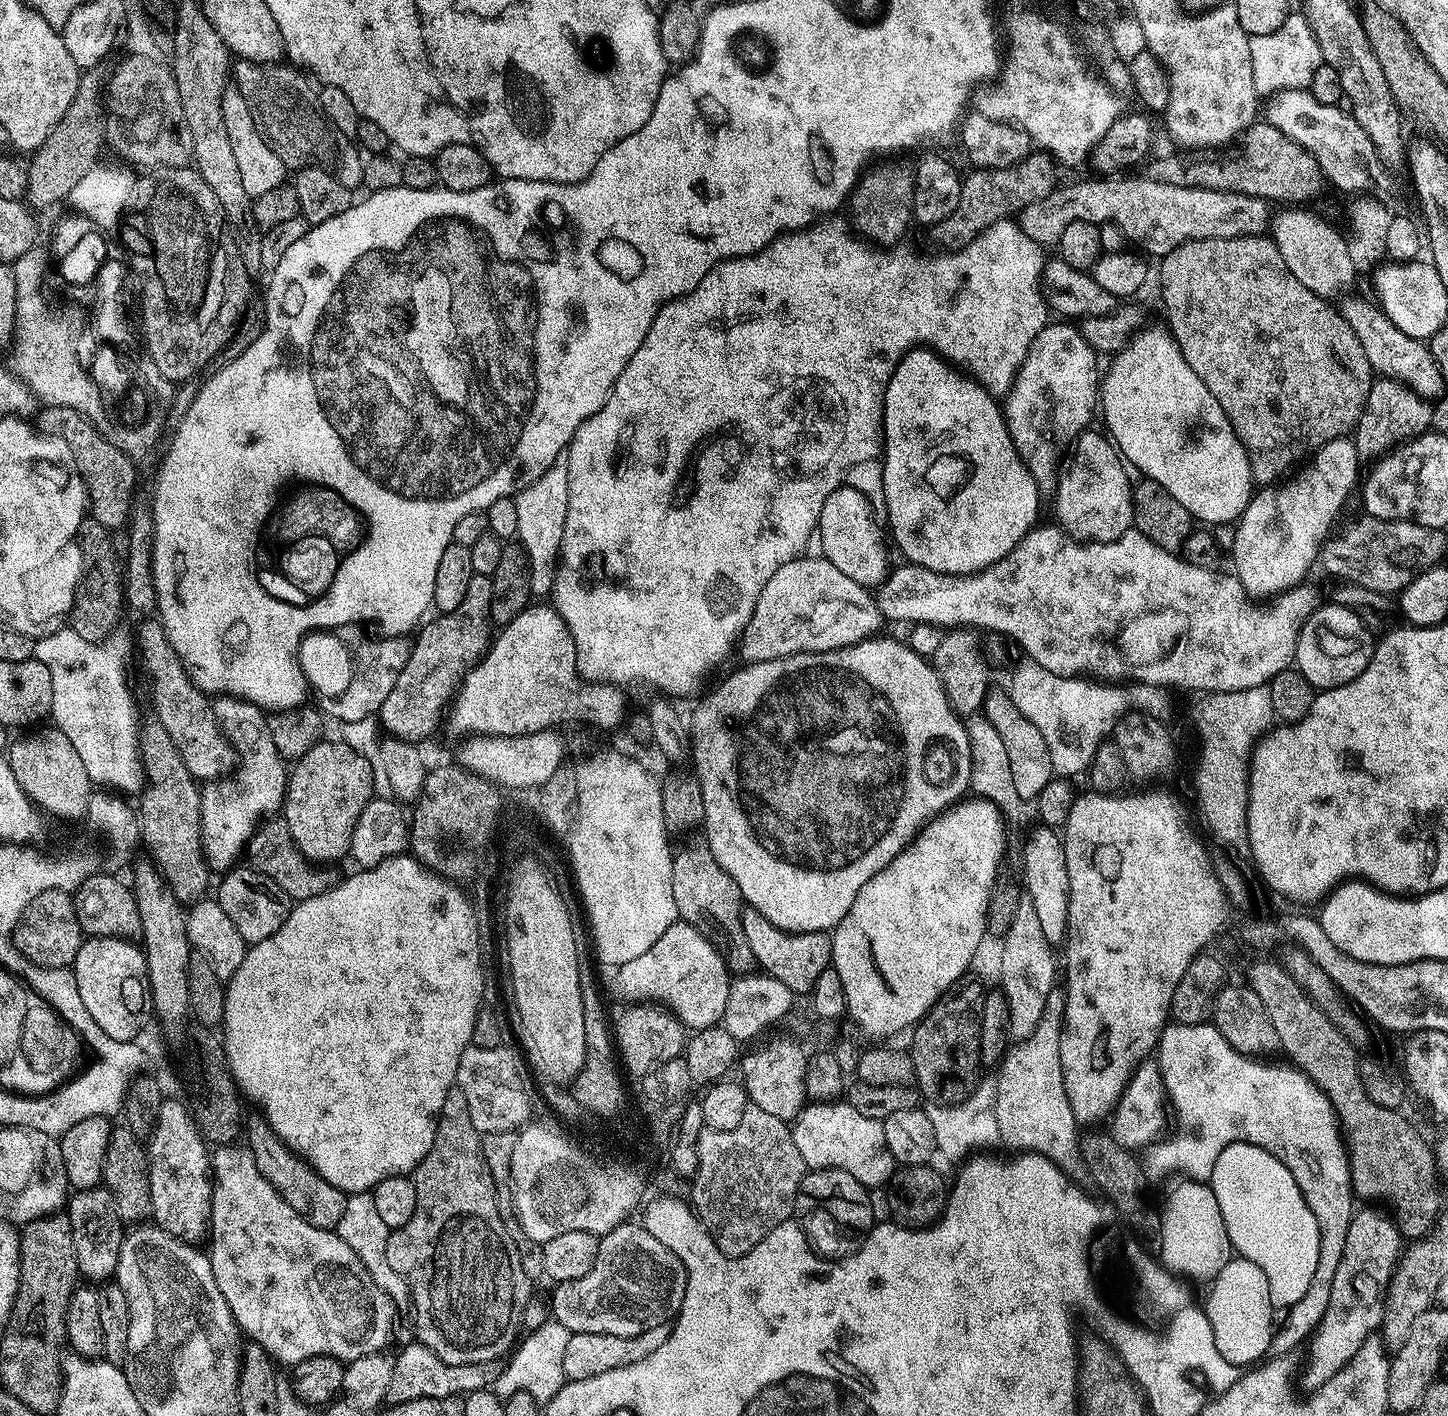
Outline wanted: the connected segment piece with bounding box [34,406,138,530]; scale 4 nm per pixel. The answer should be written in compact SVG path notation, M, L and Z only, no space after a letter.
M44 406L34 417L34 427L45 436L56 436L74 454L74 462L86 489L86 504L91 519L98 521L106 530L120 529L127 523L132 509L132 501L137 495L136 468L129 453L114 446L78 410L66 406Z

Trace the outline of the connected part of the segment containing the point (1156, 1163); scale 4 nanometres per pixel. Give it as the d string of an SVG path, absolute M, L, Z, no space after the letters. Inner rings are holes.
M1178 1024L1165 1027L1160 1035L1158 1045L1158 1063L1164 1075L1164 1089L1173 1101L1184 1100L1178 1112L1180 1124L1184 1129L1177 1136L1169 1135L1161 1139L1155 1146L1147 1149L1143 1157L1145 1178L1149 1185L1154 1186L1163 1176L1172 1176L1177 1172L1185 1180L1208 1182L1214 1174L1214 1164L1222 1150L1231 1143L1257 1144L1274 1158L1278 1158L1290 1174L1294 1176L1295 1185L1301 1190L1305 1207L1315 1220L1318 1241L1318 1264L1311 1277L1310 1289L1306 1297L1308 1304L1309 1325L1315 1326L1324 1317L1324 1308L1330 1298L1330 1286L1334 1282L1334 1270L1338 1270L1338 1262L1342 1258L1342 1250L1346 1250L1346 1230L1350 1224L1332 1224L1332 1216L1340 1213L1340 1192L1353 1192L1352 1179L1348 1169L1348 1149L1344 1146L1344 1138L1340 1134L1340 1125L1336 1122L1336 1112L1330 1106L1326 1094L1314 1086L1314 1082L1305 1072L1295 1066L1283 1068L1280 1064L1264 1064L1256 1072L1256 1080L1240 1080L1240 1076L1248 1076L1252 1072L1249 1057L1235 1052L1222 1038L1216 1025ZM1328 1214L1328 1232L1324 1232L1324 1224L1320 1224L1320 1216Z

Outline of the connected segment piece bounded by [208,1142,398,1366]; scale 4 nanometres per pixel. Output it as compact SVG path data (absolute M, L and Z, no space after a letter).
M240 1142L221 1144L210 1152L212 1162L212 1248L208 1260L214 1270L214 1282L226 1298L241 1333L251 1343L262 1346L280 1366L291 1366L306 1358L333 1356L347 1362L366 1354L384 1352L392 1336L392 1323L398 1320L396 1306L374 1282L370 1270L362 1266L358 1254L342 1242L335 1231L310 1226L298 1218L291 1206L258 1174L254 1154Z

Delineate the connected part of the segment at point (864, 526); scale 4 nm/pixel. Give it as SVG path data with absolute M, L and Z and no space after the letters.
M841 486L826 498L826 506L822 506L819 529L822 540L823 559L829 560L846 578L854 578L854 582L872 590L884 583L885 576L890 571L888 552L884 549L886 532L876 521L877 513L871 502L858 490Z

